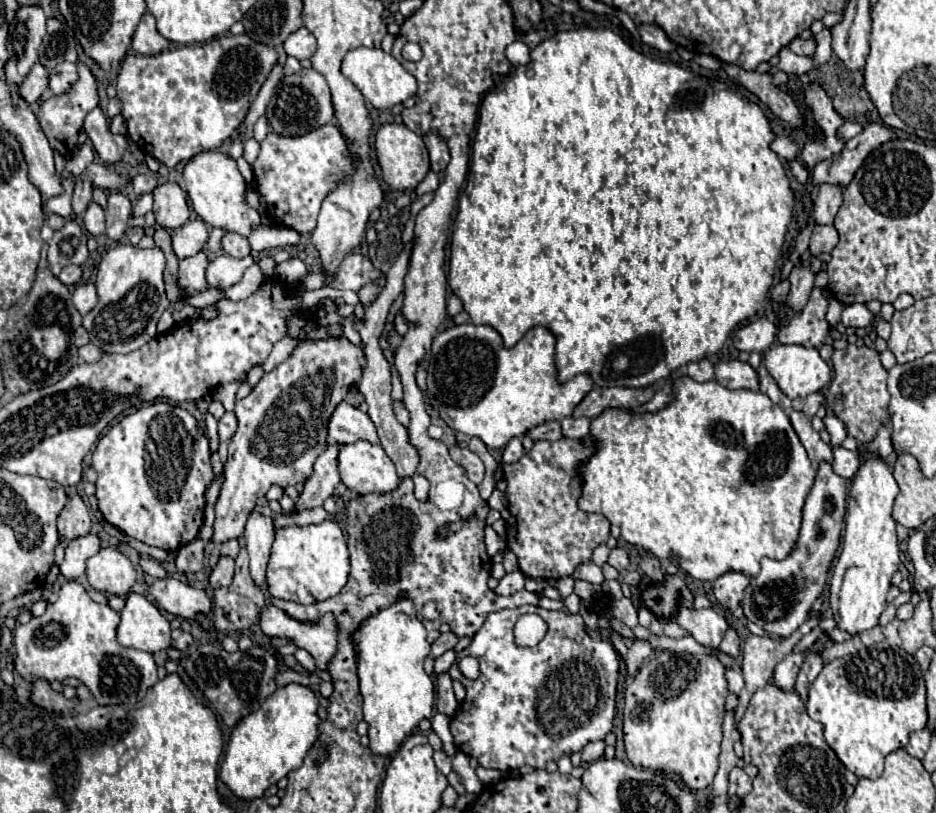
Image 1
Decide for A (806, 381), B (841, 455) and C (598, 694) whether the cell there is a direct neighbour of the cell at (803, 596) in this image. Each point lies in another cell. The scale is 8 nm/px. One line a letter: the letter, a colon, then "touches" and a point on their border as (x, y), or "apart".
A: apart
B: touches (836, 472)
C: apart

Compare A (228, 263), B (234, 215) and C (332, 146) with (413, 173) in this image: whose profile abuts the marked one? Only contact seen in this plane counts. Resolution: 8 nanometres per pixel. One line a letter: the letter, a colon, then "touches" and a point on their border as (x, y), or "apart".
A: apart
B: apart
C: apart

